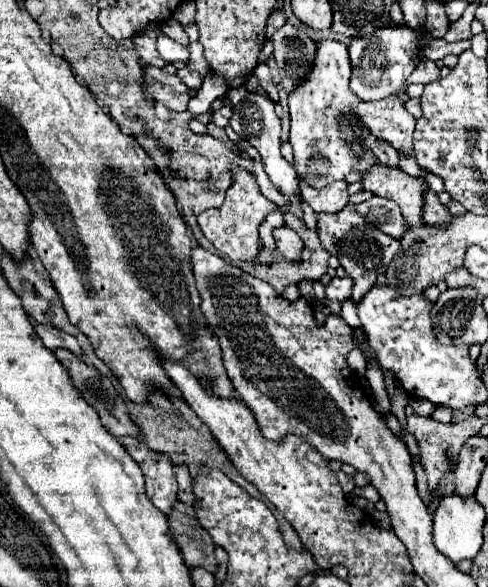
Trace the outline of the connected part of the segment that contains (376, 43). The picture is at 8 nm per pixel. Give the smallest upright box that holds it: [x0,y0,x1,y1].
[350,23,424,101]

